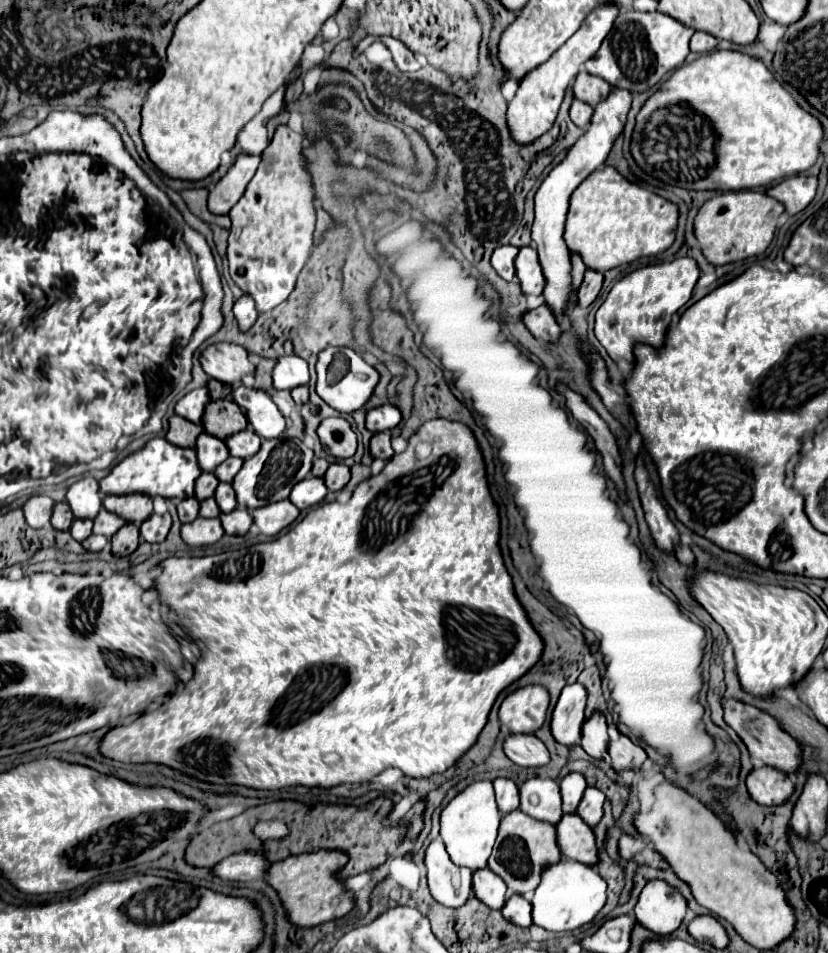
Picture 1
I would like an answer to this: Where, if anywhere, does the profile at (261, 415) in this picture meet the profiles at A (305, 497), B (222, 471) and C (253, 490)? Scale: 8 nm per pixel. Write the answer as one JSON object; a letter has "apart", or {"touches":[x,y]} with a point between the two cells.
{"A":"apart","B":"apart","C":{"touches":[272,438]}}

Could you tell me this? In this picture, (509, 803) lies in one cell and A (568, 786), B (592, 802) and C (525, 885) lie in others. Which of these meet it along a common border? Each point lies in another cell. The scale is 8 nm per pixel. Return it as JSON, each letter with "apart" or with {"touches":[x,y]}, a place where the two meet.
{"A":"apart","B":"apart","C":{"touches":[509,811]}}

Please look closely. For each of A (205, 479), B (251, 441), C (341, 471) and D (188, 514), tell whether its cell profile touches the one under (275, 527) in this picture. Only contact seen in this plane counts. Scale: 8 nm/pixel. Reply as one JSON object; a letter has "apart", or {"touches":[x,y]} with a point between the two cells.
{"A":"apart","B":"apart","C":"apart","D":"apart"}

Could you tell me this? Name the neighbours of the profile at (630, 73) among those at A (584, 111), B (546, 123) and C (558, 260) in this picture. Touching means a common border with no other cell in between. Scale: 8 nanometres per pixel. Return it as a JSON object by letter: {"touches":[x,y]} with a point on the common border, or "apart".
{"A":"apart","B":{"touches":[603,40]},"C":{"touches":[624,88]}}

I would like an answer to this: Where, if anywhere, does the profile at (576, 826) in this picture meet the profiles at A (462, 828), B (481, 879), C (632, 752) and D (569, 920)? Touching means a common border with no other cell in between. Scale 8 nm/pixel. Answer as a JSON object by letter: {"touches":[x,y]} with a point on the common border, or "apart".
{"A":"apart","B":"apart","C":"apart","D":{"touches":[579,861]}}

